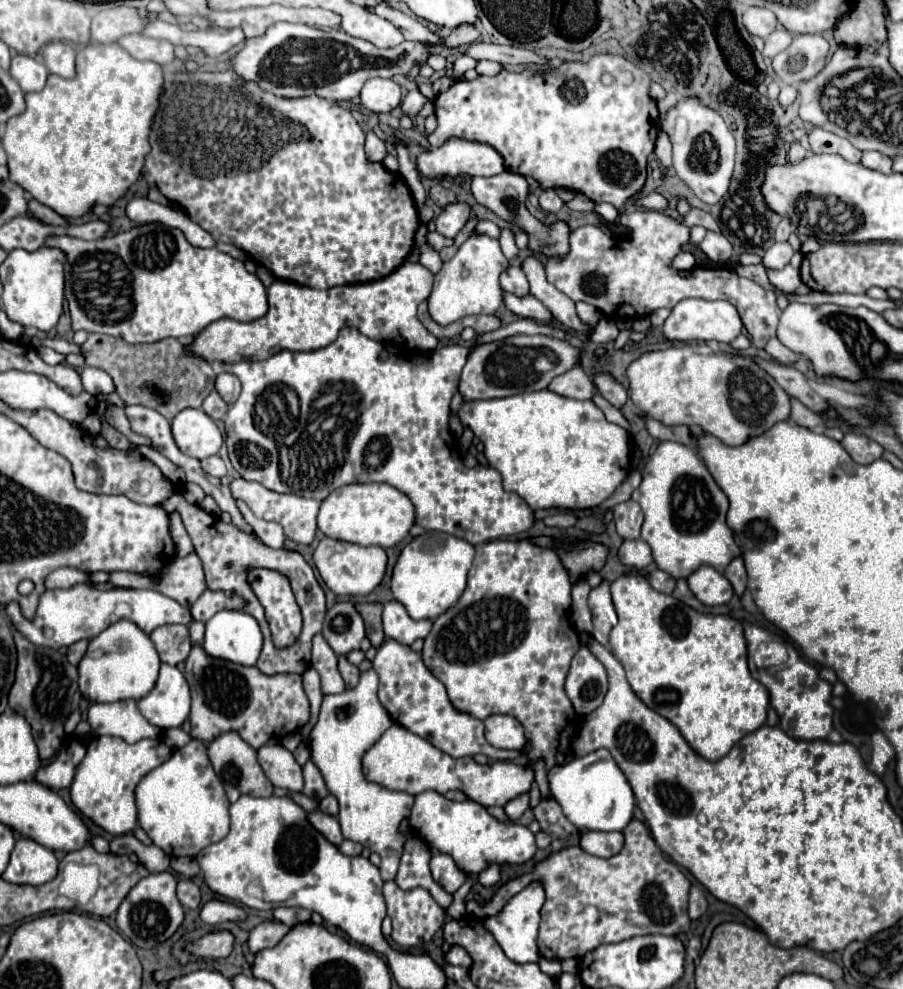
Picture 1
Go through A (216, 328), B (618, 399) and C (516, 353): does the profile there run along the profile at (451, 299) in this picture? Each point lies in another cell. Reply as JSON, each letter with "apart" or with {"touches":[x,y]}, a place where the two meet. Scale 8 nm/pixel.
{"A":{"touches":[431,287]},"B":"apart","C":"apart"}

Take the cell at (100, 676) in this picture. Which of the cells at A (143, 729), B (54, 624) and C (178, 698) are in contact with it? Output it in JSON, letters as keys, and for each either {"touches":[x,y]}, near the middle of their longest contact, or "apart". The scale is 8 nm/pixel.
{"A":{"touches":[115,701]},"B":{"touches":[117,621]},"C":{"touches":[153,685]}}

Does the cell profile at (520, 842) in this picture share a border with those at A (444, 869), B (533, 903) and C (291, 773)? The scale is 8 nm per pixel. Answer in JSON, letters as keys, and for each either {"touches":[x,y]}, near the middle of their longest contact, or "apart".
{"A":{"touches":[454,860]},"B":"apart","C":"apart"}

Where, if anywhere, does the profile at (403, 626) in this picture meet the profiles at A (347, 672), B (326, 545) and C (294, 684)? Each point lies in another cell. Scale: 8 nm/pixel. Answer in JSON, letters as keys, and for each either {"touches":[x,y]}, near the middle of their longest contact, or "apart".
{"A":"apart","B":"apart","C":"apart"}

